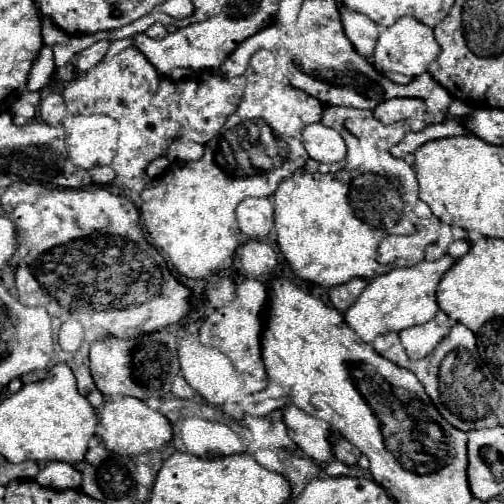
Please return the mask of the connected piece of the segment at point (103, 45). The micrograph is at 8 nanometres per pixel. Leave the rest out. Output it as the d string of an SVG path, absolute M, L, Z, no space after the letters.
M101 40L101 42L95 42L95 44L91 44L89 48L81 50L81 52L77 54L77 58L75 58L75 68L77 68L77 72L87 72L87 70L91 70L95 64L99 64L99 62L103 60L103 54L105 54L107 46L109 46L109 42Z

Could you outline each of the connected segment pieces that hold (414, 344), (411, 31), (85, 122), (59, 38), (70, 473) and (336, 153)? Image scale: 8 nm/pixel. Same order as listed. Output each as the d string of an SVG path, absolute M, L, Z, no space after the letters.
M439 310L429 322L401 330L399 340L409 358L425 358L437 346L437 342L449 332L451 324L453 320Z
M401 16L395 24L383 26L379 32L379 40L373 50L373 58L381 70L399 72L405 76L415 76L427 70L427 64L437 54L437 42L429 26L417 22L413 16Z
M73 114L65 120L67 148L75 166L111 164L117 146L117 122L107 114Z
M45 20L43 26L41 26L41 38L43 38L45 44L53 46L53 44L57 44L57 42L63 42L67 36L65 36L59 28L55 28L49 20Z
M53 460L47 466L43 466L43 470L37 474L35 482L41 484L43 488L51 488L51 490L79 490L81 476L69 462Z
M319 122L303 128L303 144L309 158L317 162L339 162L345 156L345 142L333 130Z

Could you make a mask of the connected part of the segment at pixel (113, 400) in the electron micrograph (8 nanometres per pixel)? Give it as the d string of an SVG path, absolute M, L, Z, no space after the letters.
M111 396L101 406L99 422L103 426L103 444L121 456L135 456L166 448L166 442L172 438L172 425L167 422L167 418L151 410L143 400L133 396Z

